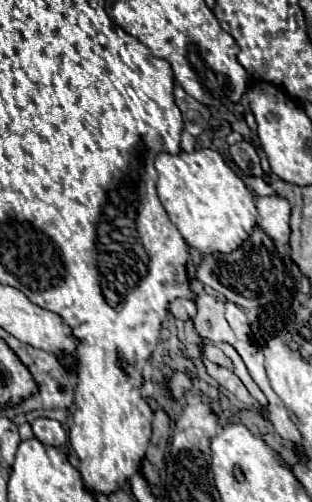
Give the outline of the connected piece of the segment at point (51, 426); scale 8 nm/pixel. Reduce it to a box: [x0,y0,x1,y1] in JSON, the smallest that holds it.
[33,418,67,446]

